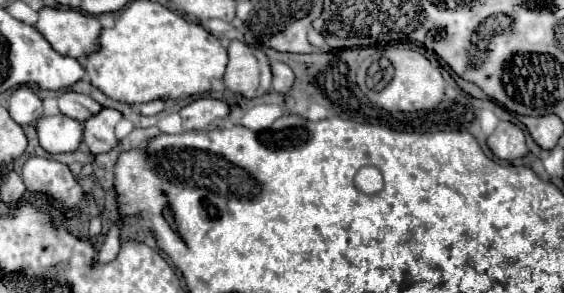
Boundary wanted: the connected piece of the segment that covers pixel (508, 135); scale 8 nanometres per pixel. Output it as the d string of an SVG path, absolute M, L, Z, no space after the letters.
M501 121L497 129L489 135L487 145L493 151L493 155L505 161L515 161L527 153L525 133L519 125L511 121Z

